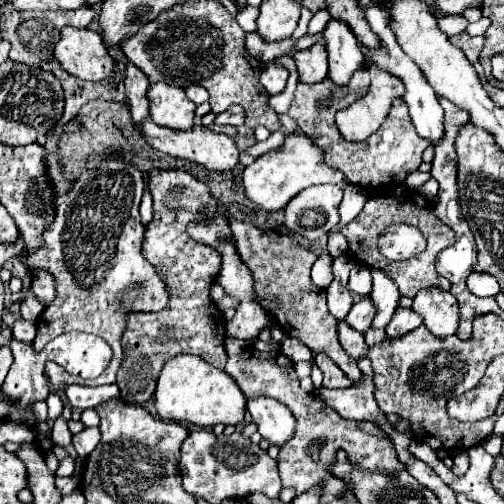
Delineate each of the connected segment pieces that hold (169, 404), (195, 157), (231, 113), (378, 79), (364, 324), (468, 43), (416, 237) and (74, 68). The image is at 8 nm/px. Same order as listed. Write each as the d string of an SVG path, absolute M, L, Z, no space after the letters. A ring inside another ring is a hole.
M179 354L165 362L155 394L155 408L163 420L175 420L183 424L195 424L203 428L213 428L215 424L239 424L245 416L245 396L241 394L237 382L229 378L227 372L215 368L213 364L197 358Z
M147 118L145 122L139 124L143 138L149 142L149 146L153 146L159 152L165 152L173 158L181 158L181 160L189 160L189 162L197 162L201 166L205 166L207 170L213 172L227 172L231 170L237 162L239 162L239 148L233 142L231 136L227 134L219 134L211 128L205 128L203 124L193 126L191 130L173 130L173 128L163 128L157 126L151 118Z
M233 104L233 106L229 106L225 112L217 114L215 122L217 122L217 124L233 124L233 126L241 126L241 124L245 122L245 110L243 110L241 106Z
M369 68L371 88L365 98L359 98L351 106L335 114L339 132L349 142L359 142L369 138L387 118L391 102L403 96L403 82L389 72L379 72Z
M365 296L365 298L359 298L359 300L353 304L353 308L351 308L349 316L345 318L345 322L347 322L351 328L359 330L359 332L367 332L369 326L371 326L371 322L373 322L373 318L375 318L373 300L371 300L369 296Z
M465 32L463 34L457 34L457 36L451 36L451 42L467 56L467 60L469 60L469 56L479 56L479 52L483 48L483 36L471 38Z
M393 224L379 236L378 249L389 260L406 260L425 250L425 236L415 226ZM403 244L407 244L407 254L403 254Z
M71 28L61 30L61 40L55 46L53 56L59 60L63 70L69 74L101 82L113 74L113 58L107 52L107 46L99 32L89 28Z

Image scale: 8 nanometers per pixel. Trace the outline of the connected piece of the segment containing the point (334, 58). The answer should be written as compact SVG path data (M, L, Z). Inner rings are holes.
M335 18L325 26L323 40L329 56L329 78L343 86L355 70L363 68L361 46L357 46L357 38L353 38L349 26L345 26L345 22L335 22Z

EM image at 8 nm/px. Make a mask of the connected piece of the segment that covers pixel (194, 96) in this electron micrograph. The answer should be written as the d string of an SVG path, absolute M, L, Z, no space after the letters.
M187 86L187 88L185 88L185 94L187 94L187 98L191 98L195 104L201 104L201 102L205 102L205 100L209 98L207 90L201 88L201 86Z

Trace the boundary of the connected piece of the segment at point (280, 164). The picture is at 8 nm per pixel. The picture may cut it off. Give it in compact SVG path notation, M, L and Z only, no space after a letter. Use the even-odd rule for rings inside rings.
M291 134L285 138L285 144L279 150L271 150L263 156L259 156L251 166L245 168L243 172L243 186L245 186L245 196L261 206L267 212L275 212L287 206L287 202L297 196L301 190L307 186L315 184L337 184L345 188L349 182L339 170L333 170L325 166L321 150L313 144L313 140L305 134Z

